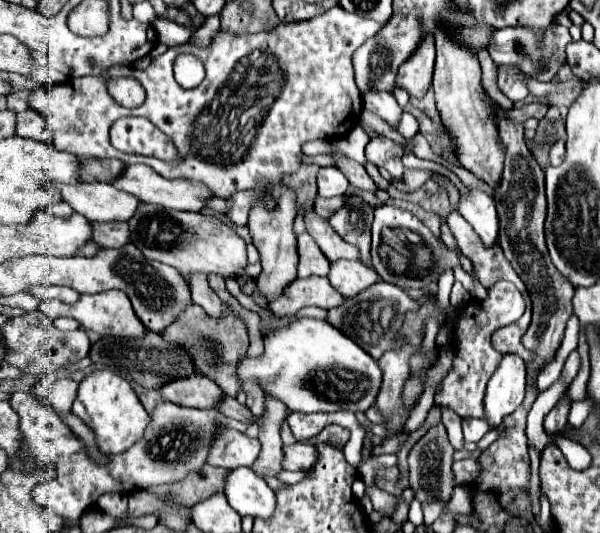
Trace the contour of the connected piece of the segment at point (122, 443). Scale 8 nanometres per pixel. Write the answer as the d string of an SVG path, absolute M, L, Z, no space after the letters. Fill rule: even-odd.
M95 370L79 382L71 412L93 430L99 452L107 456L129 450L129 446L133 446L133 442L137 442L137 438L141 438L145 428L149 426L149 414L141 406L129 382L113 374L111 370Z

